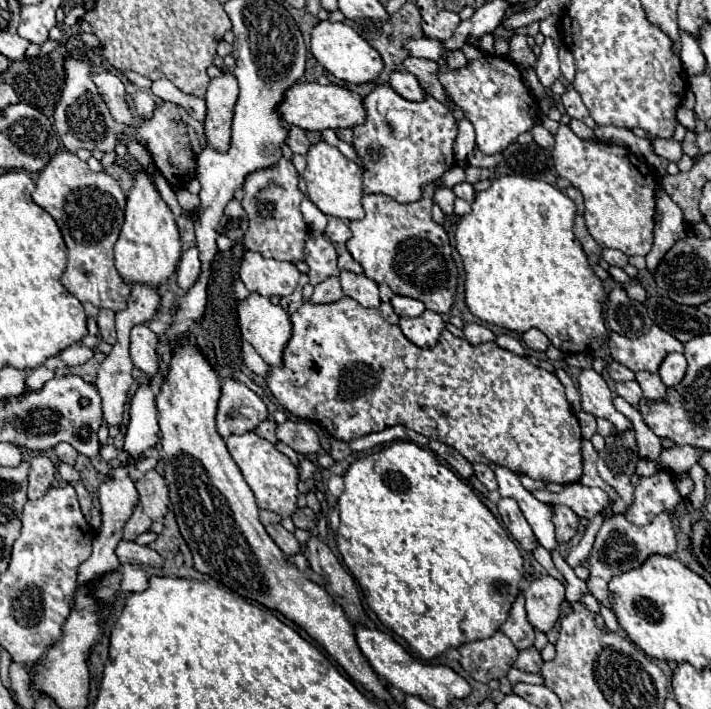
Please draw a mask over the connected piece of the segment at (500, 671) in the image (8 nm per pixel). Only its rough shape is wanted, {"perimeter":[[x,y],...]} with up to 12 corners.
{"perimeter":[[499,631],[459,647],[463,669],[481,683],[501,679],[517,649]]}

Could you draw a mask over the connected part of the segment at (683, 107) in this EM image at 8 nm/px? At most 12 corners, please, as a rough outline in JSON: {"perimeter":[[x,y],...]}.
{"perimeter":[[687,91],[679,105],[679,123],[695,129],[695,95]]}

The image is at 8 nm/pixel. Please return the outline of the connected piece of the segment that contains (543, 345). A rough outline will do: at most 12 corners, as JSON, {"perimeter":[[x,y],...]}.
{"perimeter":[[539,329],[521,335],[531,351],[545,351],[549,339]]}

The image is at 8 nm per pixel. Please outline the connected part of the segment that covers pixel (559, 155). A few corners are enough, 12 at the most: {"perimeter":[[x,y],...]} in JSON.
{"perimeter":[[555,133],[601,247],[647,255],[657,179],[627,147]]}

